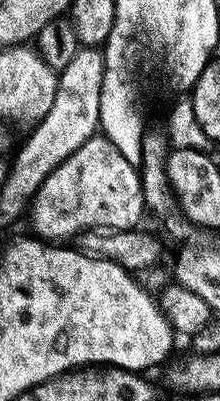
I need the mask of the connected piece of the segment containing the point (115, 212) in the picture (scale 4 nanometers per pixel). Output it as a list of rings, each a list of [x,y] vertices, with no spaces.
[[[95,135],[60,167],[48,175],[29,206],[33,236],[47,243],[62,243],[87,231],[132,229],[147,208],[142,194],[142,178],[130,161],[105,135]]]

